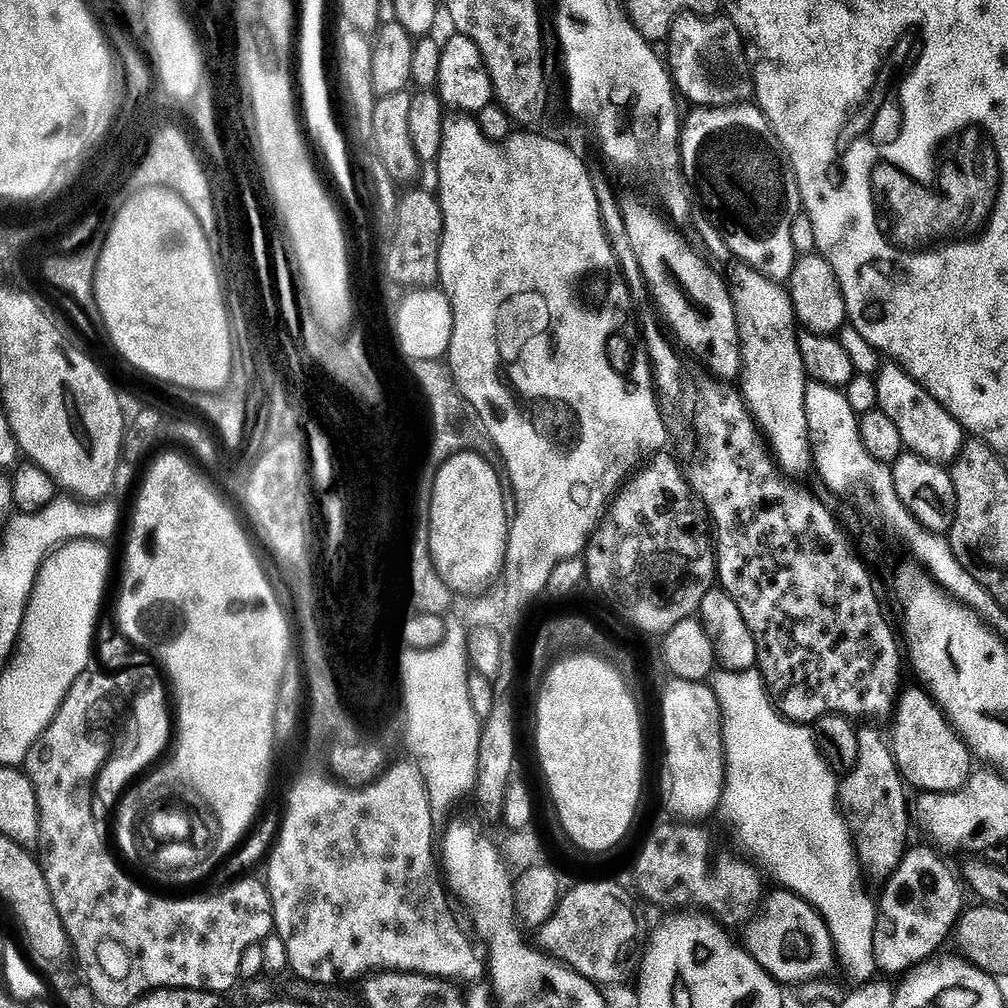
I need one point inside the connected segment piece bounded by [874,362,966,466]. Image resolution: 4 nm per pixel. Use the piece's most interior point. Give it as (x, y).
(928, 431)

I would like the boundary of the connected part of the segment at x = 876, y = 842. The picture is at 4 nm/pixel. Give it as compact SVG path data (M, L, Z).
M876 744L876 752L858 752L858 756L864 756L864 764L860 768L851 765L849 776L844 776L839 781L838 788L860 788L860 796L848 796L848 808L846 809L847 819L854 833L854 839L858 849L858 855L863 867L868 868L879 878L887 878L892 875L900 864L904 853L910 847L908 841L908 816L910 820L910 796L906 791L906 785L900 775L900 770L896 766L896 759L892 757L891 747L886 752L880 752L880 744Z

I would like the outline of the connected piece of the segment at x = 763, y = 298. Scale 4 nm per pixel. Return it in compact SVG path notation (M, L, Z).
M748 274L752 276L744 276L740 280L740 285L736 289L731 289L731 306L735 309L735 320L737 324L737 333L740 336L740 350L741 350L741 370L738 379L738 386L744 391L742 400L746 405L748 411L751 413L753 420L756 423L756 427L762 433L763 439L767 442L770 454L774 459L780 472L788 478L795 478L794 476L804 476L808 472L809 474L814 468L814 457L812 455L811 444L809 442L809 429L808 429L808 415L805 412L806 394L808 393L808 385L810 379L805 373L804 362L802 354L799 348L798 339L798 325L796 323L796 317L792 311L792 302L788 299L788 293L783 287L780 288L776 284L771 284L770 279L765 278L760 274Z

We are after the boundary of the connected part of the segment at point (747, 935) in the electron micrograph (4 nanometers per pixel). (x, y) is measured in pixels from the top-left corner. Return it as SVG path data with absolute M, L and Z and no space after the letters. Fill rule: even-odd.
M780 886L777 892L769 891L761 899L754 915L743 925L742 947L754 957L758 966L781 985L800 984L812 980L823 972L828 972L838 964L836 947L832 945L832 935L812 905L807 904L796 892L789 892Z

